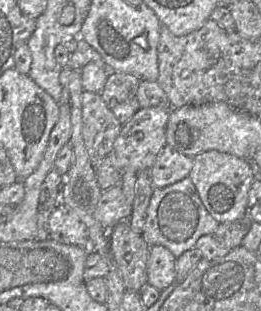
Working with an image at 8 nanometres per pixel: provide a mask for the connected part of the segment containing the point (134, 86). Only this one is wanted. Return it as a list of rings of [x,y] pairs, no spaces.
[[[110,71],[101,97],[108,108],[136,98],[140,79],[131,74]]]

